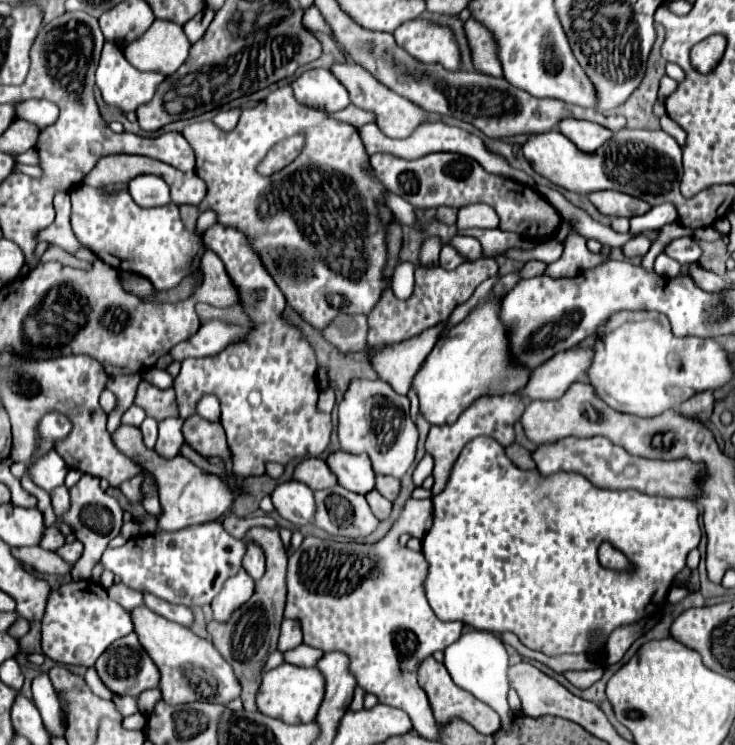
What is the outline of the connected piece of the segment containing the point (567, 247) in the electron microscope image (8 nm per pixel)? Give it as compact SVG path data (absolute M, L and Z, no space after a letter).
M570 231L570 235L564 241L564 253L558 261L550 263L546 267L548 277L554 279L564 279L564 277L574 277L580 271L592 269L596 265L602 265L608 257L604 257L602 253L592 253L586 247L586 239L582 239L580 235L576 235L574 231Z

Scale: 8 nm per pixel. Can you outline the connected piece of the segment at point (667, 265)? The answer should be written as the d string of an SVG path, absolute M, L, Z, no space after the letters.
M660 253L656 257L656 263L654 263L654 271L660 275L660 277L676 277L680 273L680 263L674 261L672 257L666 257L666 253Z

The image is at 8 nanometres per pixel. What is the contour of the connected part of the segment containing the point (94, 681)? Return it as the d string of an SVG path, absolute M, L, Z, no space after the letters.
M94 667L88 669L88 673L86 673L84 679L88 681L88 685L90 685L90 689L92 689L94 693L102 695L104 699L112 699L112 697L114 697L114 693L110 693L110 689L106 689L106 685L102 685L102 681L100 681L100 677L98 677L98 673L96 673Z

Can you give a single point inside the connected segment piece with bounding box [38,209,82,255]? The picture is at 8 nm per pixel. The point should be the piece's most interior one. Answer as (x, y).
(59, 233)

